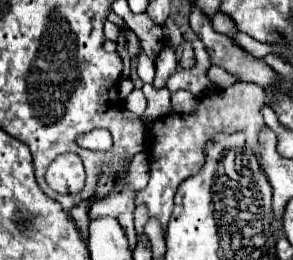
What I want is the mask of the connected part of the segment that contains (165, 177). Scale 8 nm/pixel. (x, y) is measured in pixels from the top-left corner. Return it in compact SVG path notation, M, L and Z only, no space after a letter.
M232 85L226 91L210 91L208 97L200 99L196 113L174 113L164 119L158 119L150 125L150 181L144 191L136 195L136 205L144 203L150 209L150 217L158 217L162 221L162 227L166 227L174 195L178 191L178 185L188 179L190 175L198 173L204 161L204 145L208 139L212 139L216 133L222 131L244 131L246 143L252 147L252 151L258 155L258 133L264 125L260 109L266 105L266 93L258 85Z

